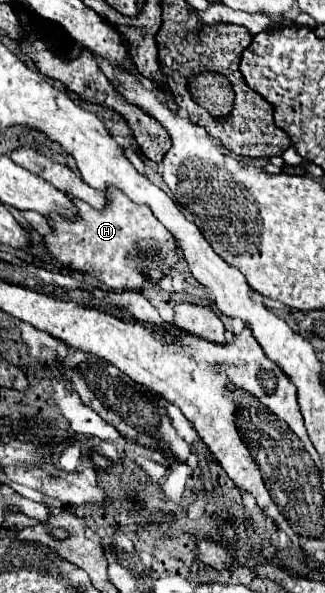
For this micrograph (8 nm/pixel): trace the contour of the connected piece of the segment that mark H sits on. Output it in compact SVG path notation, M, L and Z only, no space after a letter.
M119 188L107 190L107 206L95 210L83 200L67 194L77 208L77 216L65 218L51 214L51 234L43 236L45 248L65 268L91 274L107 288L141 290L143 286L157 284L165 270L179 262L175 236L153 216L149 206L135 204Z

